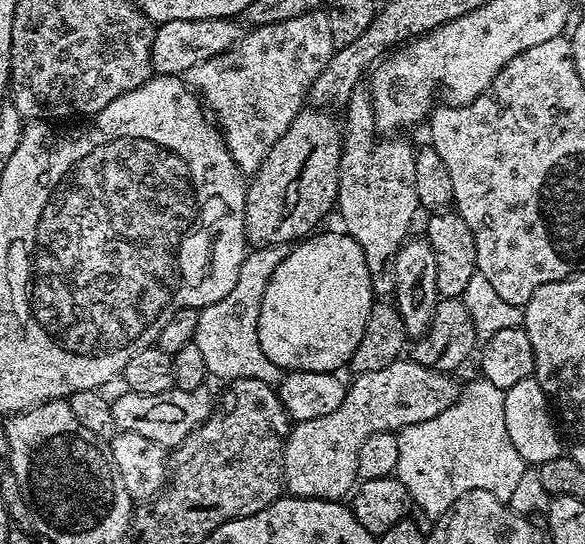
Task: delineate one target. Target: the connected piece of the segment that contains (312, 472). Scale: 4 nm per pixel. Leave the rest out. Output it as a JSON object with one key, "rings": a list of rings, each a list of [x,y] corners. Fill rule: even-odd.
{"rings":[[[410,359],[389,363],[389,367],[382,371],[358,374],[355,382],[347,385],[347,394],[345,399],[341,399],[341,407],[337,407],[337,411],[321,415],[321,419],[305,419],[290,426],[287,440],[283,442],[283,484],[286,492],[292,497],[342,502],[357,485],[357,455],[361,452],[361,443],[374,433],[398,434],[405,427],[413,427],[413,423],[425,423],[425,419],[433,419],[433,415],[445,411],[445,407],[459,397],[461,385],[455,379],[450,373],[441,373]]]}

